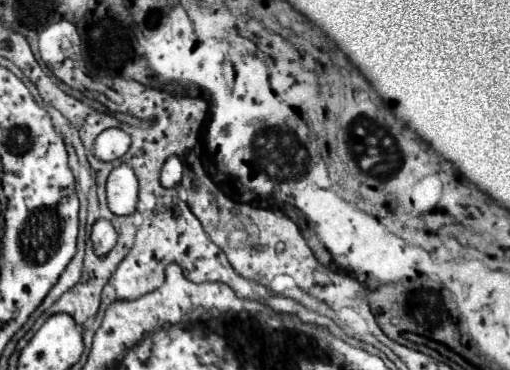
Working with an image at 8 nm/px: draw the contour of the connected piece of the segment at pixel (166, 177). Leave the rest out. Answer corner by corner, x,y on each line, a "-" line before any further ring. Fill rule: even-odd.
169,157
161,169
161,185
163,187
175,187
181,181
181,171
183,165
179,161
179,157

